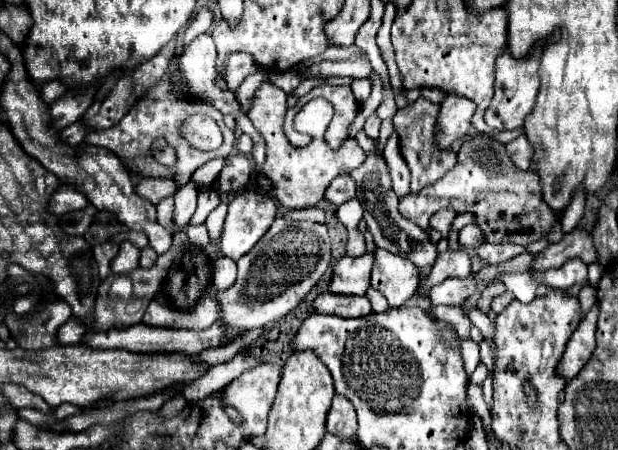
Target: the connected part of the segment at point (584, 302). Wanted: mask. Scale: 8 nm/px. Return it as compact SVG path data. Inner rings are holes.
M591 285L583 287L581 293L579 293L579 299L581 299L581 311L583 311L583 315L585 315L585 313L589 311L589 307L597 301L597 299L595 299L595 289L593 289Z

